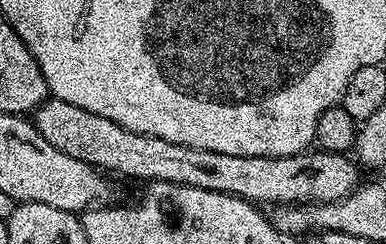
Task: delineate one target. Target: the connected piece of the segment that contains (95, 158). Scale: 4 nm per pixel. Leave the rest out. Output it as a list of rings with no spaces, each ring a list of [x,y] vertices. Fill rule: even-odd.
[[[49,96],[34,112],[34,124],[38,132],[49,144],[54,144],[58,152],[66,152],[66,156],[74,156],[74,160],[82,160],[96,167],[101,172],[113,170],[124,178],[141,178],[144,184],[150,182],[173,182],[190,188],[202,188],[219,194],[233,194],[236,198],[245,198],[253,204],[323,204],[337,202],[351,194],[361,185],[361,167],[351,157],[343,154],[332,154],[319,148],[302,154],[291,154],[285,158],[263,158],[262,156],[226,156],[226,152],[206,152],[206,148],[190,148],[186,144],[170,144],[170,140],[162,140],[158,136],[146,136],[138,132],[130,132],[122,128],[122,124],[114,124],[114,120],[106,120],[106,116],[94,116],[94,112],[86,112],[86,108],[78,108],[74,104],[66,104],[66,100],[58,100]]]

